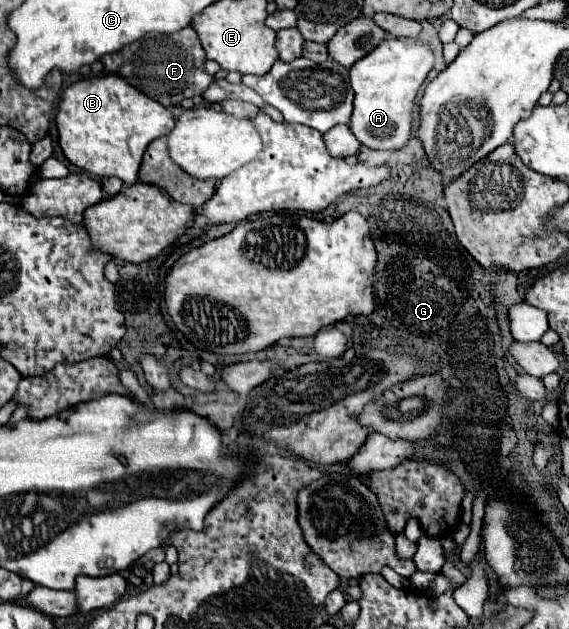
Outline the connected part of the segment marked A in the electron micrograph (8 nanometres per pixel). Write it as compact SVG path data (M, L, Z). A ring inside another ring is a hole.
M385 38L375 52L351 66L351 88L355 90L351 130L363 146L397 150L407 144L413 128L413 102L433 64L435 56L431 46L419 38Z

